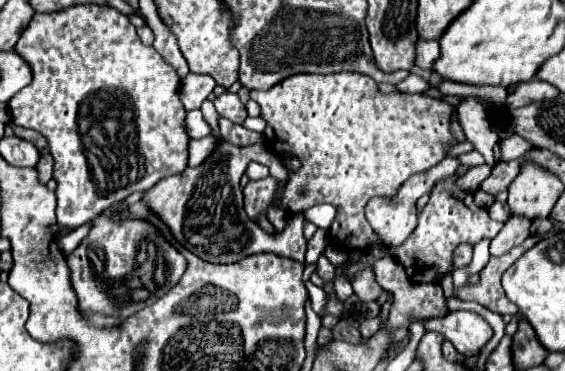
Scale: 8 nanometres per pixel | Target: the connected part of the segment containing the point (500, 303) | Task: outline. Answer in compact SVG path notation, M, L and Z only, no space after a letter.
M528 237L522 245L514 247L510 253L494 259L490 257L488 265L480 271L480 283L476 287L462 287L458 297L464 301L476 301L484 307L488 307L490 311L496 311L500 315L516 315L518 307L514 303L510 303L504 295L504 289L500 285L500 277L502 273L524 253L528 251L536 241L540 241L542 237Z

